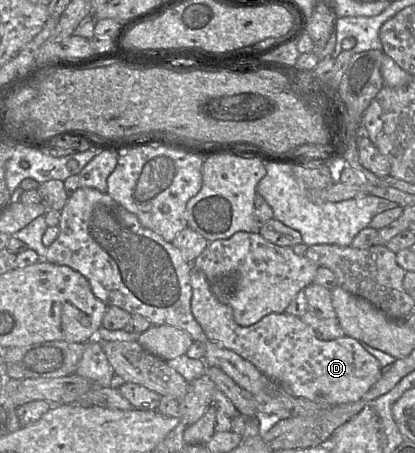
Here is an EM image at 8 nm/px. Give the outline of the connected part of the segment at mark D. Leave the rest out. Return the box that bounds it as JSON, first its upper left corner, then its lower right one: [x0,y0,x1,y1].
[190,266,382,406]

